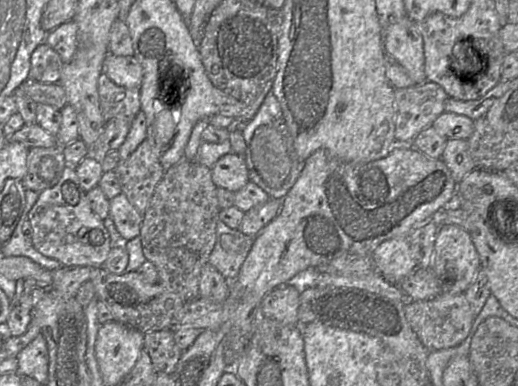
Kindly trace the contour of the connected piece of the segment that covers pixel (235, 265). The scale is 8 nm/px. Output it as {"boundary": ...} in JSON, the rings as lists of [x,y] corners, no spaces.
{"boundary":[[[219,220],[217,240],[208,263],[226,279],[235,279],[244,263],[257,235],[246,235]]]}

